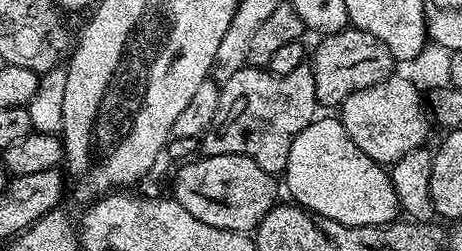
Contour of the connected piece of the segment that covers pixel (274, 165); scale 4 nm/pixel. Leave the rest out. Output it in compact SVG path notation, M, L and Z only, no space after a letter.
M304 64L293 68L288 74L272 74L266 69L244 65L242 70L233 72L222 83L219 92L217 112L211 121L211 127L202 135L201 150L209 154L244 154L255 158L265 172L279 176L286 171L289 160L289 148L293 148L293 140L302 130L315 121L317 117L317 92L313 84L313 72L310 65Z

